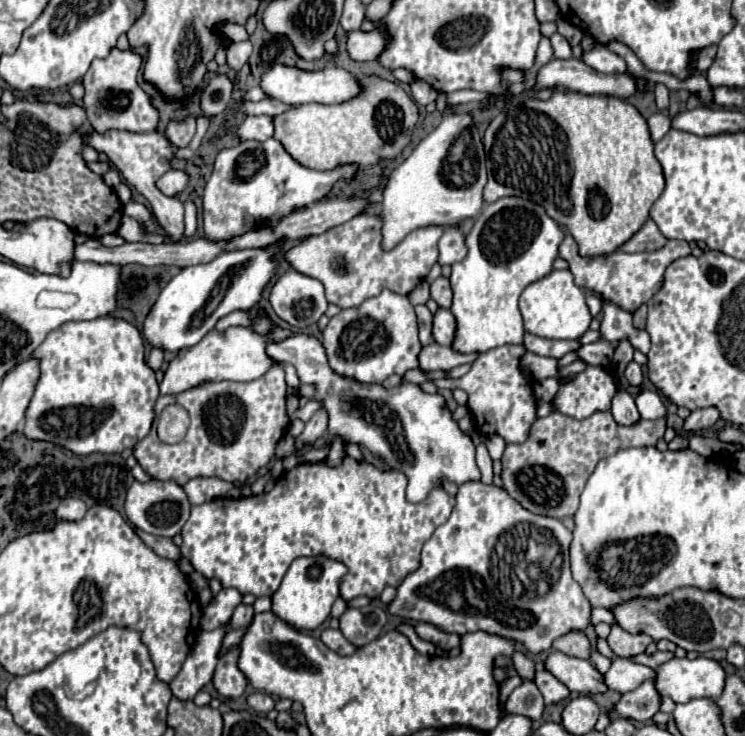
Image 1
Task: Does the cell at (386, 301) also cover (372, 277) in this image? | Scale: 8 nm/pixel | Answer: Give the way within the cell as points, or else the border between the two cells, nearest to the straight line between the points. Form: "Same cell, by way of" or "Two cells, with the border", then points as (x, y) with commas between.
Two cells, with the border (342, 309), (360, 306), (363, 302), (379, 296), (384, 289), (392, 290), (401, 296), (408, 295)

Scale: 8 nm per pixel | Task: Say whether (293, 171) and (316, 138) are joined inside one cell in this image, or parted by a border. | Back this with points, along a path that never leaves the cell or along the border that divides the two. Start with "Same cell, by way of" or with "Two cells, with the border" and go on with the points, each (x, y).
Two cells, with the border (273, 137), (283, 145), (283, 148), (287, 149), (287, 152), (299, 164), (307, 168), (315, 169), (316, 171), (333, 170), (333, 168), (347, 164)

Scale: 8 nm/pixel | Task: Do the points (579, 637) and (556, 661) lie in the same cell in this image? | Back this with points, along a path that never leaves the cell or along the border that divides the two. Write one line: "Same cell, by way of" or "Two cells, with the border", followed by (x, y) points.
Two cells, with the border (553, 650), (558, 650), (559, 652), (563, 652), (563, 654), (567, 654), (567, 656), (580, 658), (581, 660), (590, 660)

